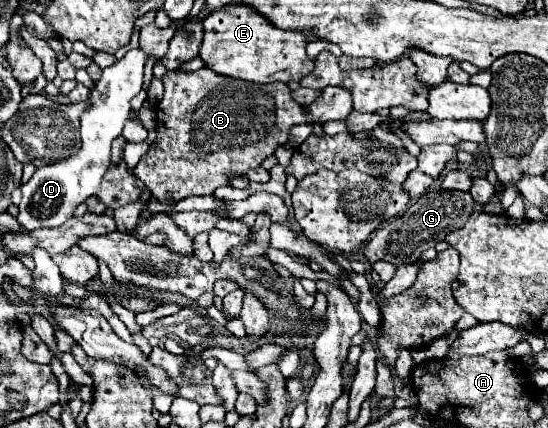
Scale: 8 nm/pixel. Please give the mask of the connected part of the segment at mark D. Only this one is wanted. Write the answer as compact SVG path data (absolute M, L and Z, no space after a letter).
M140 48L126 52L122 60L116 60L110 68L102 70L100 80L90 92L90 106L80 116L80 150L54 164L40 166L34 176L20 186L22 202L18 204L18 224L24 230L36 228L58 228L68 218L74 216L78 204L84 204L90 196L98 192L102 176L110 166L110 146L112 140L122 134L122 128L130 114L130 100L142 90L142 72L146 64L146 54Z

